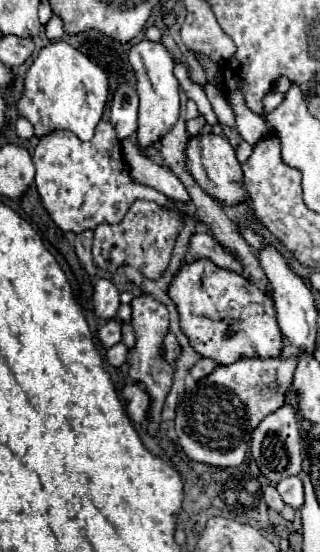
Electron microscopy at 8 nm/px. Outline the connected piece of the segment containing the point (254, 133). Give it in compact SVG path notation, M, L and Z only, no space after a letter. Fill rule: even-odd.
M236 90L232 94L226 94L226 100L228 104L232 106L234 110L234 116L236 116L236 130L240 132L240 136L250 144L254 146L256 142L260 142L266 134L268 134L268 126L266 122L262 120L262 116L250 112L246 106L244 106L244 98L242 98L242 92Z

